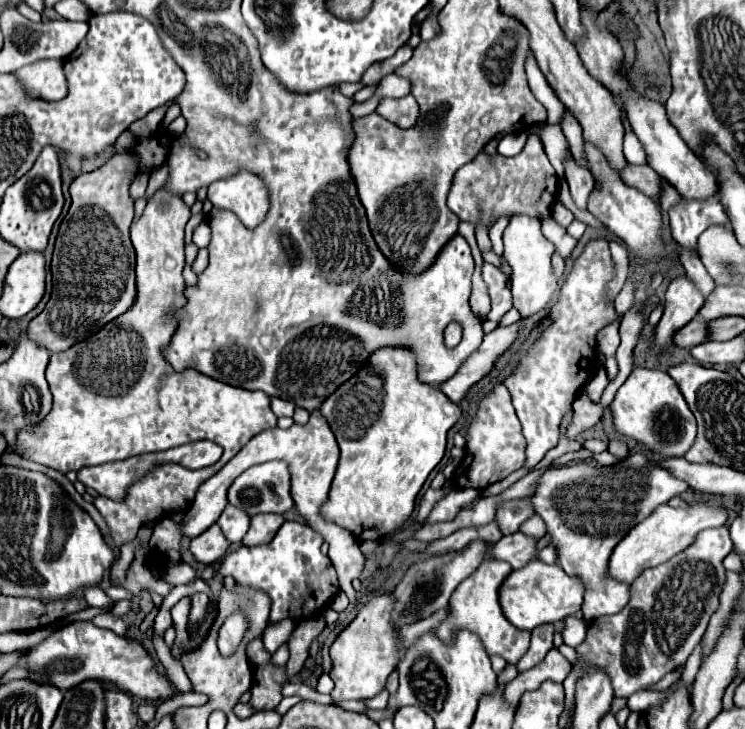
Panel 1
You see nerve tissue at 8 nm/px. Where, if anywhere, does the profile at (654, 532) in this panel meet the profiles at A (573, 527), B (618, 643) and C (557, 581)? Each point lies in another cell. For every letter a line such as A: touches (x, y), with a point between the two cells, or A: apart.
A: touches (620, 540)
B: touches (681, 551)
C: apart

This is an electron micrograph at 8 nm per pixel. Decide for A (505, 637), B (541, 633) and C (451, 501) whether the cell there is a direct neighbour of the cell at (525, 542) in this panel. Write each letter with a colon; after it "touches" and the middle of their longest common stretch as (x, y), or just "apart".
A: touches (501, 560)
B: apart
C: apart

